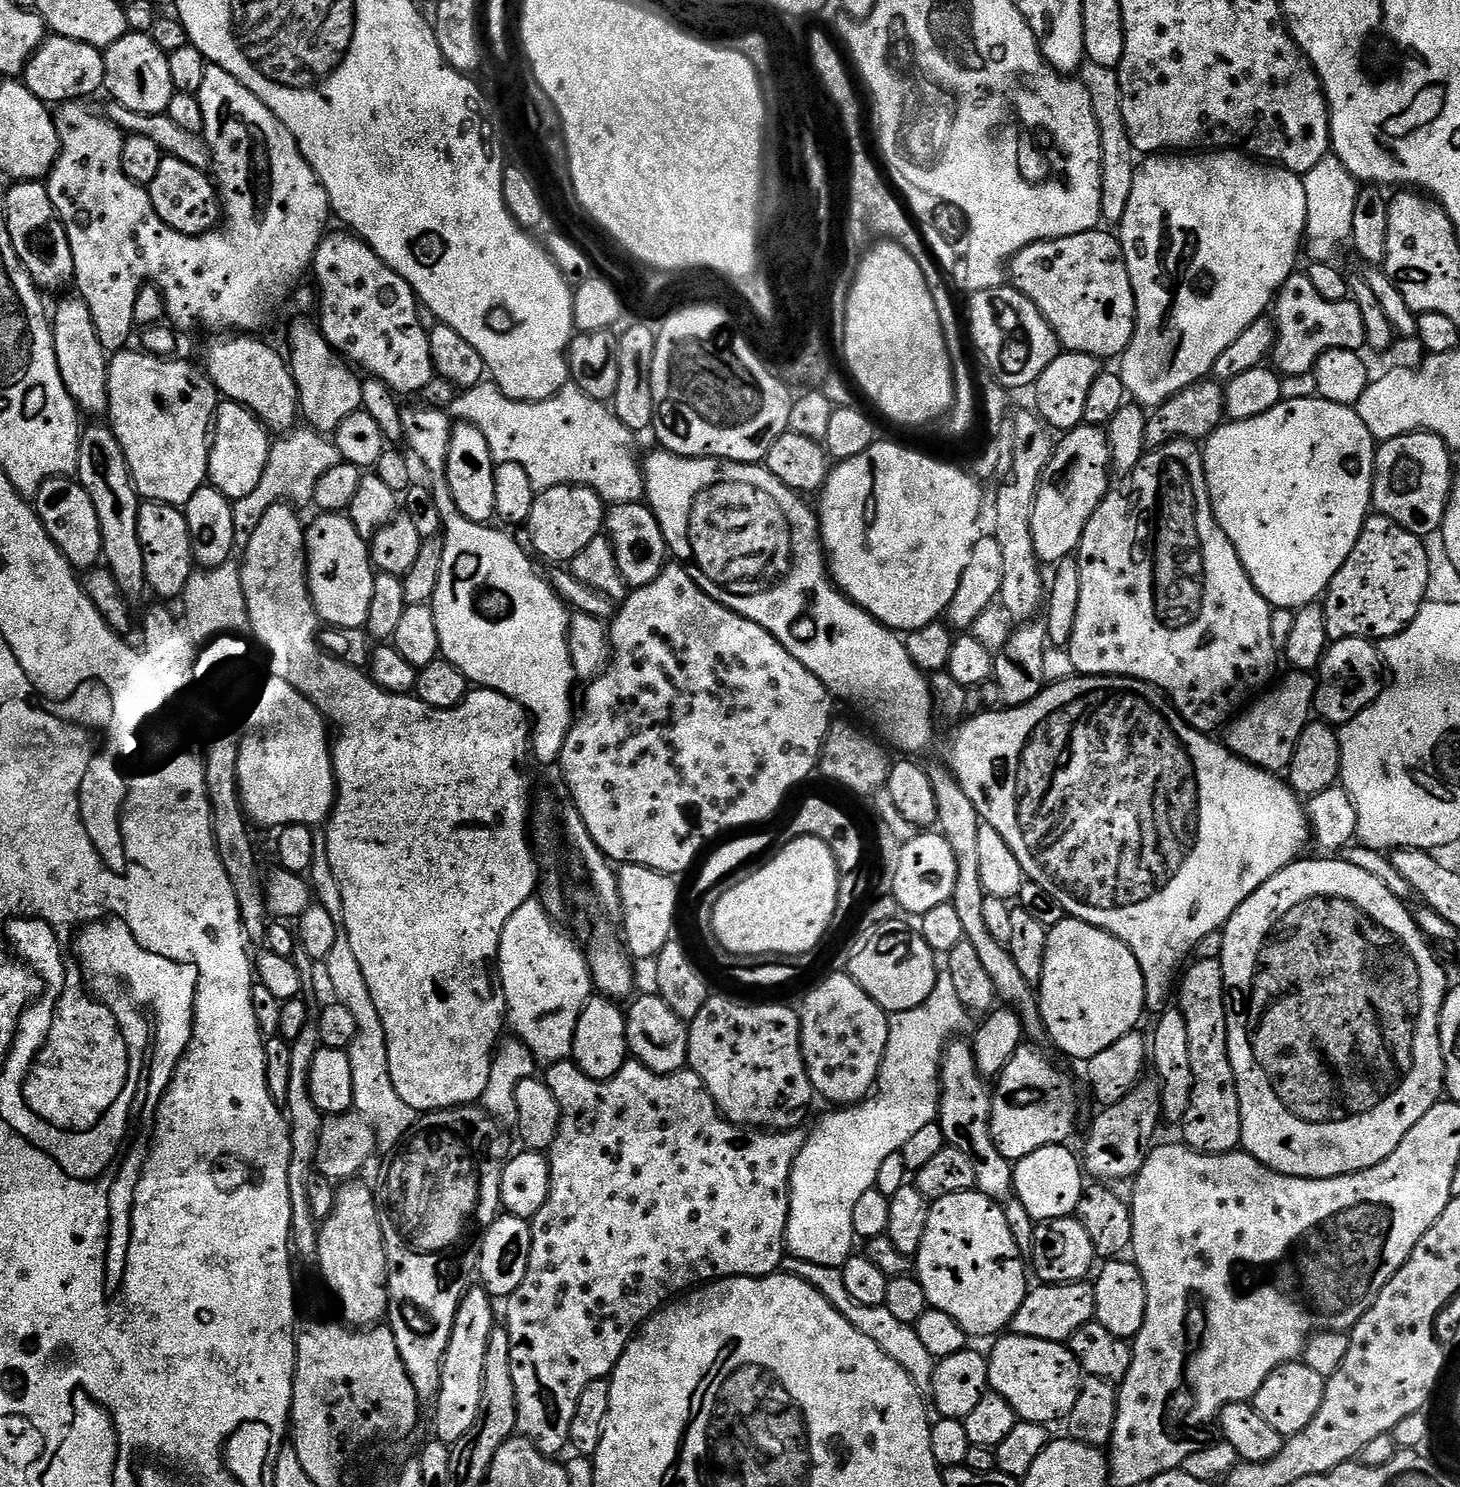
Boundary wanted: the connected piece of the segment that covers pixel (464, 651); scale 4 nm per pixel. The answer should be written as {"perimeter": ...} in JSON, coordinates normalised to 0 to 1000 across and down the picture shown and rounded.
{"perimeter":[[[287,273],[288,274],[277,274],[275,276],[275,289],[277,290],[276,295],[279,297],[280,300],[285,303],[286,309],[290,311],[292,317],[296,319],[295,325],[298,326],[296,328],[297,335],[301,337],[301,345],[303,346],[303,362],[304,369],[303,370],[303,386],[300,386],[300,397],[297,397],[297,402],[296,403],[296,412],[297,413],[297,421],[300,421],[300,432],[301,432],[301,441],[307,444],[314,451],[316,451],[316,453],[321,457],[321,461],[335,463],[339,465],[347,467],[347,469],[352,469],[352,472],[355,472],[358,475],[361,476],[362,482],[366,485],[366,497],[363,501],[364,505],[366,506],[366,511],[370,514],[380,514],[384,510],[384,505],[388,499],[389,492],[392,490],[392,485],[393,484],[393,473],[392,476],[392,462],[396,460],[395,456],[395,449],[392,445],[392,438],[389,434],[389,420],[390,419],[390,410],[384,400],[378,396],[378,393],[375,392],[373,385],[367,383],[368,377],[363,373],[362,369],[358,365],[355,366],[351,360],[347,360],[346,356],[342,354],[335,354],[334,352],[328,352],[327,351],[322,351],[314,343],[314,340],[311,340],[311,335],[307,331],[305,323],[305,315],[307,313],[307,303],[308,303],[308,292],[310,291],[310,283],[308,282],[306,276],[295,274],[292,273]]]}

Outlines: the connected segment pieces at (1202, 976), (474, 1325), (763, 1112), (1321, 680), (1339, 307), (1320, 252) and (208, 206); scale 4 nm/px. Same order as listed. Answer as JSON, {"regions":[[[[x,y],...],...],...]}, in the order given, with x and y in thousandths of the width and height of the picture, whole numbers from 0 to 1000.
{"regions":[[[[820,645],[816,648],[810,652],[811,657],[810,654],[807,659],[807,677],[810,685],[812,685],[812,698],[815,698],[815,720],[818,721],[815,744],[810,754],[810,767],[814,772],[823,776],[840,776],[850,771],[851,749],[841,708],[838,653],[835,646]]],[[[323,865],[318,870],[318,874],[312,882],[312,888],[310,892],[310,899],[307,900],[307,907],[301,919],[301,937],[298,940],[299,963],[298,968],[308,972],[314,970],[329,950],[330,943],[330,929],[333,921],[333,905],[336,902],[336,897],[340,890],[337,883],[338,872],[331,866]]],[[[486,669],[484,677],[471,689],[471,718],[479,722],[493,744],[493,750],[501,756],[532,761],[545,760],[549,758],[553,742],[558,740],[548,703],[548,684],[537,675],[506,675],[496,670]]],[[[919,429],[912,431],[907,442],[904,444],[903,457],[901,459],[901,473],[900,479],[906,486],[913,488],[924,487],[927,482],[933,480],[934,476],[938,476],[940,473],[945,469],[947,465],[947,457],[945,460],[945,452],[947,455],[947,445],[945,443],[945,435],[939,430],[933,429]]],[[[886,184],[877,193],[873,202],[873,210],[873,207],[873,231],[870,242],[877,254],[899,250],[903,241],[914,234],[932,237],[935,233],[937,223],[929,202],[924,200],[919,203],[911,203],[905,200],[895,184]]],[[[914,104],[907,105],[903,112],[892,116],[895,128],[895,152],[892,162],[892,169],[896,169],[896,175],[899,176],[912,176],[916,174],[915,169],[923,165],[926,161],[927,152],[927,139],[930,139],[930,130],[932,124],[928,118],[922,114],[922,112]]],[[[113,104],[111,112],[108,112],[108,117],[105,117],[105,122],[100,126],[108,147],[111,147],[114,152],[125,157],[138,159],[139,156],[146,155],[151,150],[151,130],[146,119],[140,114],[134,113],[130,112],[130,109],[125,109],[119,105]]]]}

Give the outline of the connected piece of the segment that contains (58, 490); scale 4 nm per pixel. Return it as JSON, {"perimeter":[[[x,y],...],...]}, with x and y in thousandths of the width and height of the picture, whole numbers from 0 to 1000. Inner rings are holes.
{"perimeter":[[[49,319],[35,320],[29,324],[23,334],[25,345],[27,346],[32,359],[42,370],[45,375],[53,383],[60,383],[66,379],[70,374],[70,356],[67,354],[67,343],[62,338],[62,332],[55,325],[54,322]]]}

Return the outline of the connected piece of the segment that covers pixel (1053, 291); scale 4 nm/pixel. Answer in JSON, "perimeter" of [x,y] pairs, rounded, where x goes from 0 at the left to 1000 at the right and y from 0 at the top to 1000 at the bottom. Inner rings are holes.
{"perimeter":[[[749,155],[747,156],[731,159],[730,160],[725,160],[724,161],[712,161],[710,164],[703,165],[699,169],[697,170],[696,172],[694,172],[692,176],[692,191],[692,193],[697,194],[700,198],[703,198],[703,200],[705,200],[705,203],[708,203],[708,206],[711,206],[711,208],[716,214],[716,217],[725,227],[727,235],[732,237],[747,238],[751,241],[757,241],[756,239],[766,241],[770,239],[770,237],[773,234],[774,227],[777,225],[777,219],[778,219],[778,201],[777,200],[775,190],[774,190],[774,184],[771,182],[770,169],[768,168],[767,162],[762,157],[761,159],[760,157],[756,155],[757,155]]]}

